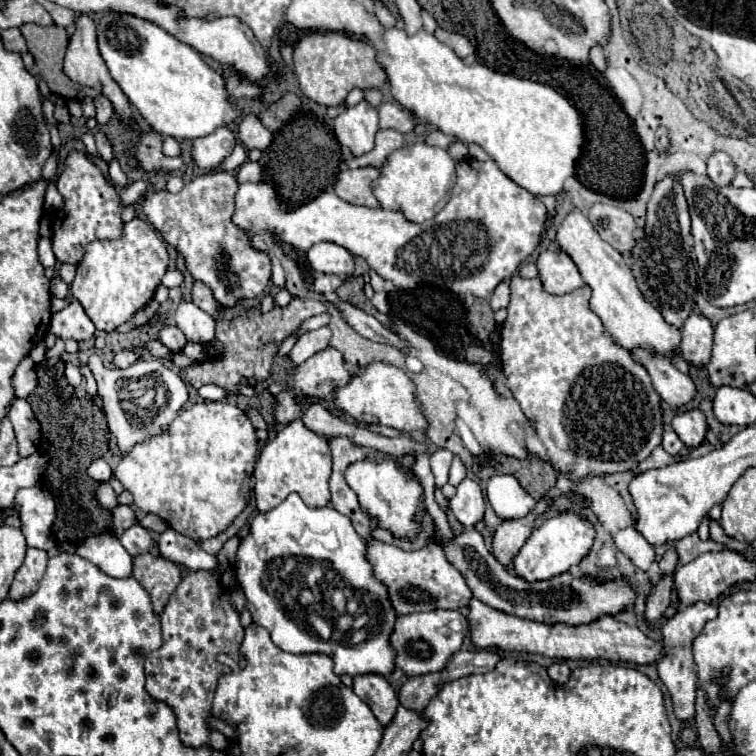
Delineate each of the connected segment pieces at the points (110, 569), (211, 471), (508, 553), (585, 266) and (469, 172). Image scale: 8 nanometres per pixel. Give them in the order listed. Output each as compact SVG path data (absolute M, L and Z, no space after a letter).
M101 533L97 537L87 537L79 547L77 555L97 565L103 573L111 577L129 577L133 569L133 557L119 543L115 535Z
M203 401L181 411L165 433L137 443L117 465L115 475L123 487L133 493L135 505L145 513L155 513L173 531L179 531L193 541L205 541L231 525L231 521L245 509L251 497L251 475L257 457L257 435L249 417L231 401Z
M541 499L541 501L537 501L533 511L525 519L503 521L497 527L497 531L493 533L493 555L497 557L497 561L501 561L503 567L507 567L513 561L517 551L523 547L523 543L531 535L533 525L535 525L535 517L541 515L549 505L551 505L551 501Z
M571 209L561 227L555 233L555 243L559 245L561 251L565 251L573 263L577 265L583 281L591 287L591 311L599 315L603 321L605 329L611 333L611 337L623 347L623 349L633 349L633 347L649 347L657 353L661 353L665 359L673 357L673 351L679 349L681 343L681 331L661 317L657 309L653 309L641 295L637 281L625 263L623 255L613 249L607 241L599 237L599 233L593 229L591 221L587 219L585 211L581 209Z
M465 159L457 163L457 183L453 187L449 203L441 209L437 217L419 225L407 221L401 211L351 205L337 197L333 191L319 193L313 201L307 201L297 209L287 209L281 207L281 201L277 199L273 185L265 181L239 185L235 193L233 223L251 235L249 243L257 251L265 251L267 235L279 237L299 251L307 251L311 245L321 241L331 241L349 249L353 255L363 257L373 271L377 271L383 279L393 281L399 289L413 289L419 283L435 283L451 289L453 293L471 291L475 297L483 299L491 295L501 281L511 277L521 265L521 261L525 261L531 255L531 251L539 245L539 231L545 221L545 215L547 209L543 207L543 203L539 203L529 191L519 187L505 173L501 173L495 161L489 159L481 163L477 159Z

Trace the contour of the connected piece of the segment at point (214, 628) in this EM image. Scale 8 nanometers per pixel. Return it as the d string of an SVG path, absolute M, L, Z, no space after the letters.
M195 571L187 575L169 597L161 613L163 645L147 655L147 691L153 699L167 703L177 715L181 741L189 747L209 743L207 717L211 715L211 701L217 681L229 669L217 661L219 653L239 657L243 641L243 627L239 613L231 607L227 589L221 579L209 571Z

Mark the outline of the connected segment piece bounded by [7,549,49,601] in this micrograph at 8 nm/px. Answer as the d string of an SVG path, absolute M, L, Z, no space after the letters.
M27 549L25 561L19 567L15 581L9 589L9 599L11 601L21 601L29 595L33 595L37 591L37 583L41 581L43 573L45 573L45 565L47 565L47 551L43 549Z

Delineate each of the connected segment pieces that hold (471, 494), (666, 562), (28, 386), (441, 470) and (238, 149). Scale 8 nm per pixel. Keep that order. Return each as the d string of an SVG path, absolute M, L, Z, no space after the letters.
M465 477L461 481L461 485L457 487L455 497L451 497L449 507L451 507L453 515L457 517L457 521L463 523L463 527L467 527L467 529L475 527L475 523L483 519L483 511L485 511L481 485L477 481Z
M669 549L663 553L661 561L659 561L659 567L661 567L661 573L673 573L673 569L677 567L677 551L675 549Z
M31 355L23 357L17 365L17 369L13 371L13 391L15 391L15 397L21 397L25 399L37 385L37 379L35 379L35 363L31 359Z
M439 449L431 455L431 471L433 471L437 483L447 483L451 459L453 459L453 453L447 449Z
M237 143L235 149L233 149L233 153L231 153L219 167L225 169L225 171L235 171L235 169L239 169L245 161L247 161L247 151L245 151L245 147L243 147L241 143Z

